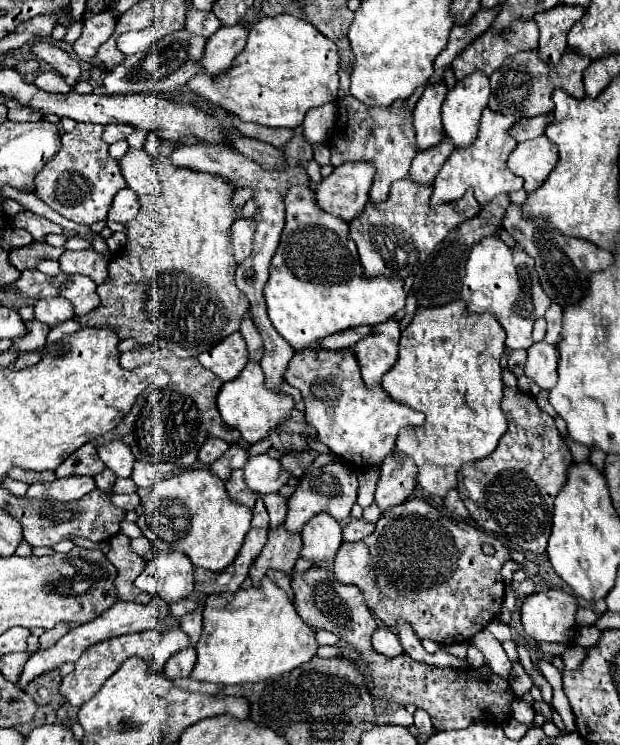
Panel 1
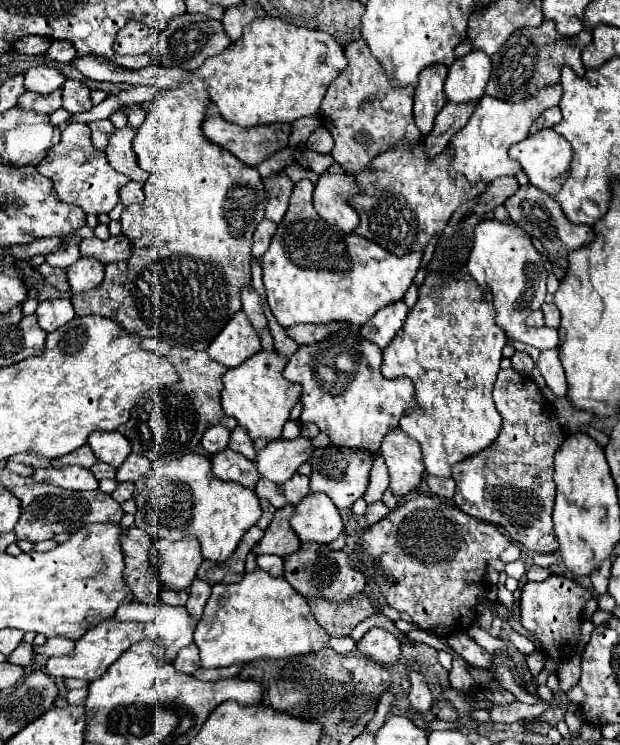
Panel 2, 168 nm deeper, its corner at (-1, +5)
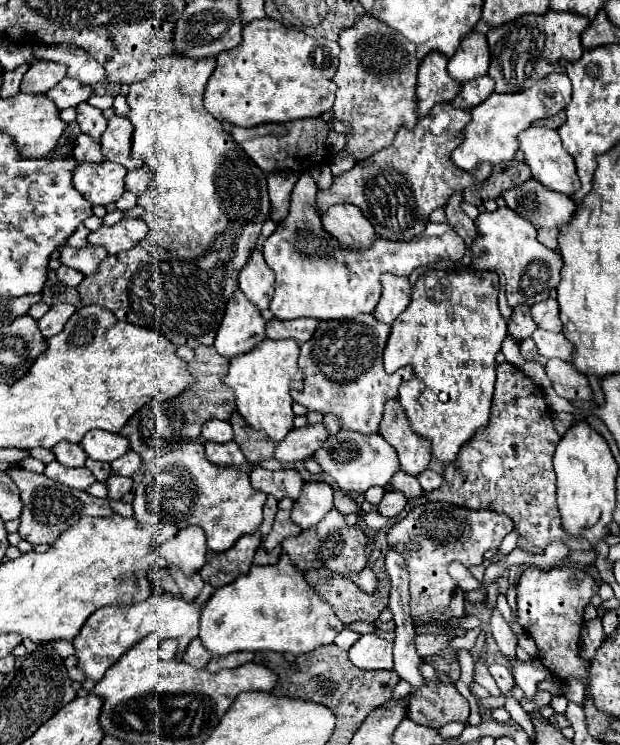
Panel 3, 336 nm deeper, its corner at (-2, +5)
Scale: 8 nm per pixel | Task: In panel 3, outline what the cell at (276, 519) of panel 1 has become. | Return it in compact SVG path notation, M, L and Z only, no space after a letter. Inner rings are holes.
M255 466L249 474L251 484L255 490L261 490L265 494L273 494L277 500L281 498L291 498L297 500L301 490L303 490L303 478L297 470L263 470Z

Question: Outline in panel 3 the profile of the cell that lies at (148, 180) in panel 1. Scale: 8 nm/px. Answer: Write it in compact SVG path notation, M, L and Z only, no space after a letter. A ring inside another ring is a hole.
M113 116L107 124L107 130L101 134L101 150L105 160L117 162L127 170L139 168L141 162L131 158L131 134L133 124L129 122L129 118Z

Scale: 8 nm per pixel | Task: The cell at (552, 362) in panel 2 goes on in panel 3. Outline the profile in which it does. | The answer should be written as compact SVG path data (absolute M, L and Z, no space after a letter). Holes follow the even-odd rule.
M551 358L545 366L545 372L555 388L555 392L565 398L565 400L591 400L593 392L589 388L587 378L583 378L583 374L577 374L575 366L571 366L571 362L559 360L559 358Z

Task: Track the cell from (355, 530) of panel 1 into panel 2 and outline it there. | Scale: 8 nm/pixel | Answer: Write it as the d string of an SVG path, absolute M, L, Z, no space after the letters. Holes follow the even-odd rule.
M374 502L374 504L370 504L370 506L368 506L368 510L366 510L364 518L366 518L366 522L372 526L372 524L380 522L388 512L390 512L390 510L388 510L388 506L386 506L384 502Z

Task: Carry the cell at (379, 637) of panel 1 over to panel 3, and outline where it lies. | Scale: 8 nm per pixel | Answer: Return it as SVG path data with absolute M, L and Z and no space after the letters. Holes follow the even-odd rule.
M365 634L351 646L349 660L363 670L393 670L393 642Z

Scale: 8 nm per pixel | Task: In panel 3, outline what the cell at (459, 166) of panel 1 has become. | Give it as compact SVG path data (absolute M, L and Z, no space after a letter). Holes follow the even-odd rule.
M551 74L535 82L533 88L519 94L493 92L485 102L481 102L471 110L473 118L463 130L465 140L451 154L453 164L465 172L473 172L483 162L497 166L501 162L513 160L515 152L519 150L517 134L527 130L533 120L547 118L561 112L569 104L569 100L571 100L571 80L567 78L567 74Z

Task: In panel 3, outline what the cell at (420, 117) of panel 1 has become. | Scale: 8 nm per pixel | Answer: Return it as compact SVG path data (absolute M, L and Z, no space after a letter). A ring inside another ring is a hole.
M427 54L419 64L417 82L417 116L425 118L435 104L451 102L461 86L447 74L447 58L443 54Z

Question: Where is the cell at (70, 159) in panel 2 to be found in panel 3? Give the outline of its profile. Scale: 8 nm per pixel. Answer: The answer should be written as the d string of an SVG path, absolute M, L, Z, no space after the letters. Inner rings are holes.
M77 162L73 186L93 206L107 206L125 192L125 174L127 170L117 162Z

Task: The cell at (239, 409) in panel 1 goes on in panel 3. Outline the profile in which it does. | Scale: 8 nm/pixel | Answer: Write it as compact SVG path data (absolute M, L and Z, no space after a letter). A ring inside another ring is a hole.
M265 340L259 348L247 352L247 354L235 356L231 360L229 374L223 380L227 386L231 386L235 390L237 412L245 418L245 422L249 426L253 426L255 430L265 432L273 442L281 442L287 436L287 432L293 430L295 414L291 410L293 398L289 394L289 390L291 390L291 372L289 370L297 370L297 356L299 356L299 344L295 340Z

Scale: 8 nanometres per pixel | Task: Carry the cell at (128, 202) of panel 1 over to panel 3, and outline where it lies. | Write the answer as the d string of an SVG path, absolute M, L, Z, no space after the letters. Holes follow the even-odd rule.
M147 166L137 168L137 170L129 170L125 176L125 190L133 192L135 196L141 196L151 180L151 170L147 170Z

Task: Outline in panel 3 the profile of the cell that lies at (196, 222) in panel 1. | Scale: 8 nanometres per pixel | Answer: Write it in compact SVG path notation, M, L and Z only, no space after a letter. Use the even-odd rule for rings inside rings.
M173 54L159 58L157 66L159 70L147 80L131 84L127 96L131 106L129 120L135 126L131 150L153 170L147 192L137 198L137 204L145 208L141 220L147 224L149 232L131 252L107 256L97 274L85 278L77 286L77 292L83 306L99 304L123 322L159 332L175 346L211 346L225 316L227 302L237 290L237 274L249 262L261 226L269 218L267 178L223 130L221 122L203 106L205 84L213 74L215 58L191 62Z

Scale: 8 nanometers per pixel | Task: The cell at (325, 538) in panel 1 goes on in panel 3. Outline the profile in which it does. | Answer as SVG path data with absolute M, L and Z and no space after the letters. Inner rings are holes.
M305 482L301 496L291 510L291 520L301 530L309 530L317 526L331 510L333 510L333 488L327 482Z

